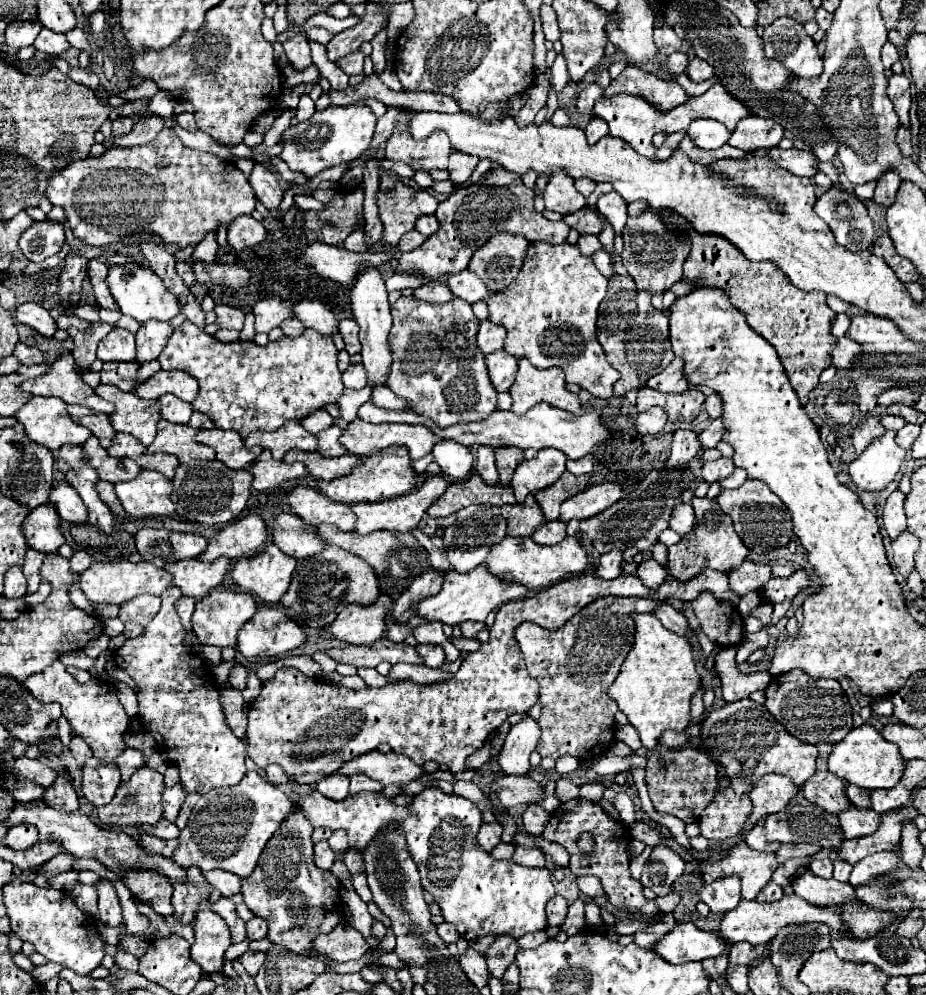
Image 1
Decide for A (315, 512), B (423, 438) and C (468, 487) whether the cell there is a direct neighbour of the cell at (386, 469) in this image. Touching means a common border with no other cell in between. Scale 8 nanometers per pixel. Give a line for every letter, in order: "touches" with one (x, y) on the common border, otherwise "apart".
A: touches (333, 500)
B: touches (391, 447)
C: apart

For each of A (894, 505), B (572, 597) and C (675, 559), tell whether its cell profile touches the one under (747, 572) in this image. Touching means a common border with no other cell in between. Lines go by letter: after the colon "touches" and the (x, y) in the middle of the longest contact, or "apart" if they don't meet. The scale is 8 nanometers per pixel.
A: apart
B: touches (730, 588)
C: touches (737, 567)

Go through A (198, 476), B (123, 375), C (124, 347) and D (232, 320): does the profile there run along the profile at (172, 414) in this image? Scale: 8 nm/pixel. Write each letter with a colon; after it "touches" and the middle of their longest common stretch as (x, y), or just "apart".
A: apart
B: apart
C: apart
D: apart

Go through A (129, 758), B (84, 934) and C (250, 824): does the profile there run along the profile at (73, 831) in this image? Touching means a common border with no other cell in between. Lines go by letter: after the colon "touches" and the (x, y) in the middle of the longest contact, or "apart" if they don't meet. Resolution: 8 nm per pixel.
A: apart
B: apart
C: touches (177, 863)

